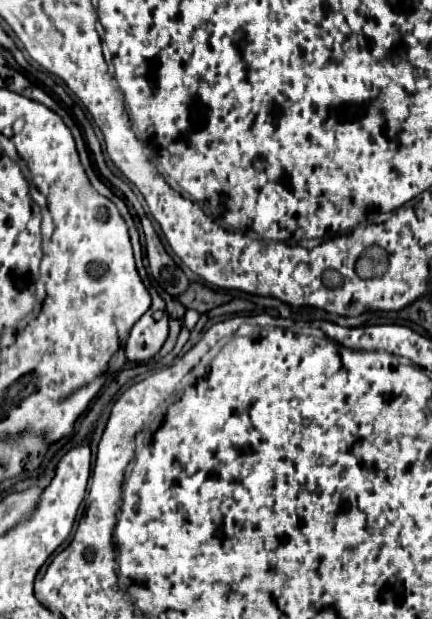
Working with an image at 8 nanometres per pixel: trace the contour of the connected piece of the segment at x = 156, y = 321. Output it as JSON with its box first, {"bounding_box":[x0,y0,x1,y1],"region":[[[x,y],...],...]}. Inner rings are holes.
{"bounding_box":[125,291,169,363],"region":[[[151,291],[151,295],[151,309],[133,325],[129,341],[125,345],[127,359],[135,363],[151,359],[163,347],[169,333],[169,315],[165,309],[165,301],[157,295],[157,291]]]}

